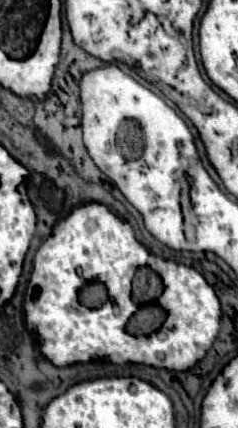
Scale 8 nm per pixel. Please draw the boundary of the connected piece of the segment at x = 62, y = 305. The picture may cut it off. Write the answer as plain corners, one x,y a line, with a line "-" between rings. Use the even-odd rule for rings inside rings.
96,202
76,208
40,244
22,308
26,322
32,322
40,336
42,356
58,368
104,358
114,364
144,364
182,372
204,358
220,330
220,302
204,276
194,268
150,254
134,238
126,220
-
140,266
150,266
164,282
158,304
166,310
166,320
152,336
128,336
126,332
128,318
138,310
130,298
130,282
132,272
-
92,280
104,282
108,288
110,300
100,308
88,308
78,300
80,288

